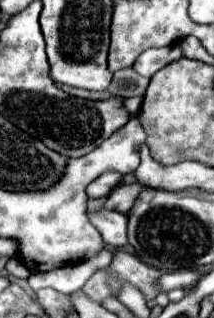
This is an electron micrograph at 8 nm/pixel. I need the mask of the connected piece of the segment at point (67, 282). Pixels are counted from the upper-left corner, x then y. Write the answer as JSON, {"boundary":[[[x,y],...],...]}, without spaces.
{"boundary":[[[103,249],[95,257],[91,257],[85,263],[77,263],[77,265],[67,265],[67,267],[59,267],[55,271],[49,273],[33,273],[29,277],[29,285],[33,291],[39,291],[43,287],[51,287],[59,293],[73,293],[79,291],[85,281],[97,271],[97,269],[109,267],[113,258],[111,249]]]}

